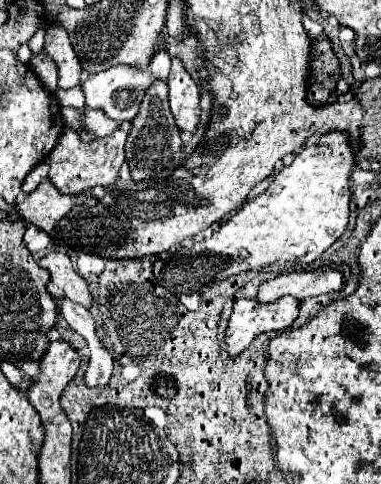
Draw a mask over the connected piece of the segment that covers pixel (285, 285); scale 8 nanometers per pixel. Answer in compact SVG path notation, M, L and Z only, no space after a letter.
M323 266L313 272L291 272L259 286L259 302L275 302L283 296L293 296L299 302L305 298L315 298L321 294L341 292L345 282L345 266Z

